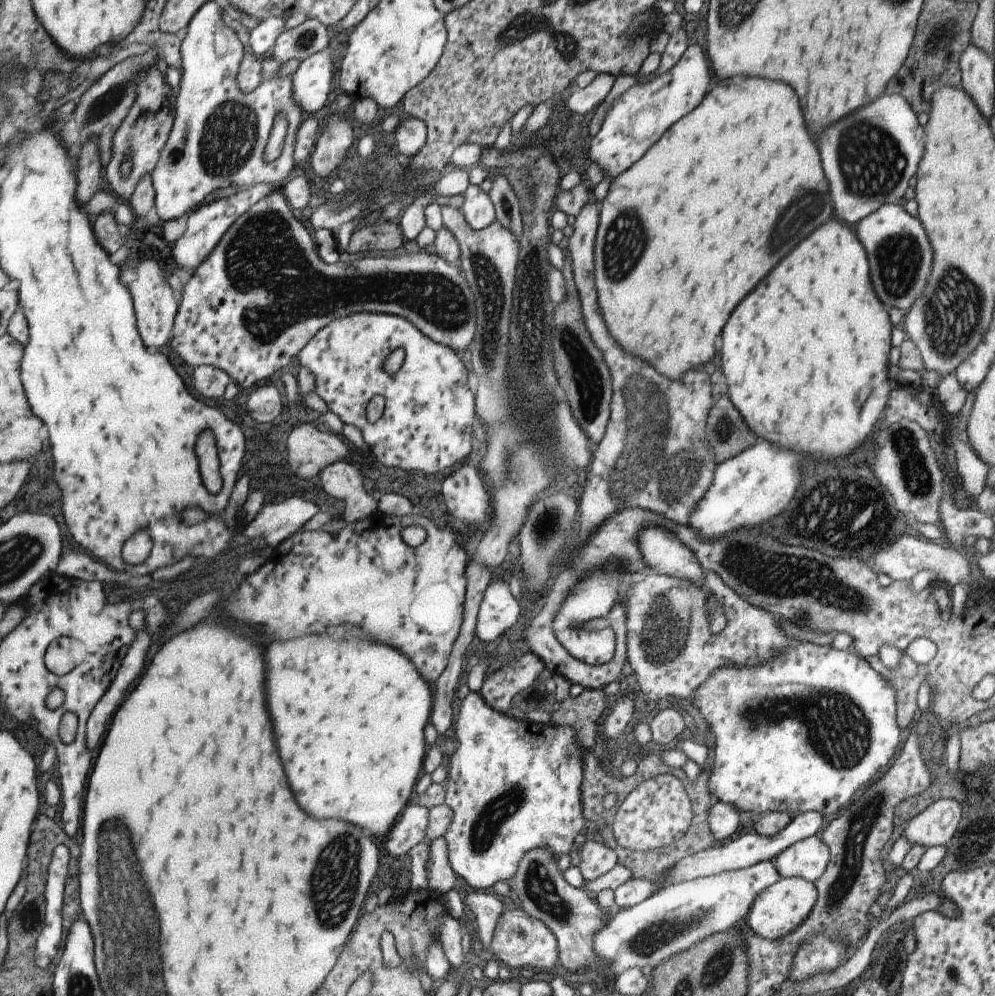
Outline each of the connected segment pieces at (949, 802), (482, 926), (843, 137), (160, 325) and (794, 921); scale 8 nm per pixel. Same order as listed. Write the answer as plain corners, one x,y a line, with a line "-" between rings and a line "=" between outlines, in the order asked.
954,798
940,799
928,805
906,826
904,836
924,848
944,845
956,834
962,820
962,805
=
486,892
467,893
463,899
464,906
468,906
476,918
476,930
478,930
479,940
482,948
486,952
491,945
491,938
498,924
498,918
502,916
504,906
494,894
=
894,94
894,96
882,96
872,104
864,106
862,110
848,114
846,118
842,118
842,122
828,126
820,134
818,146
822,154
822,166
830,182
830,194
836,217
844,220
846,224
856,224
884,204
904,202
904,192
908,190
908,182
914,176
918,162
922,158
924,140
918,114
914,114
910,104
902,96
=
140,260
136,267
137,278
128,286
134,296
134,308
138,318
138,332
148,348
162,348
171,338
174,320
178,312
178,304
174,300
174,290
156,260
=
780,877
778,882
758,894
744,927
766,940
778,940
796,930
808,918
817,900
818,893
813,882
800,877

